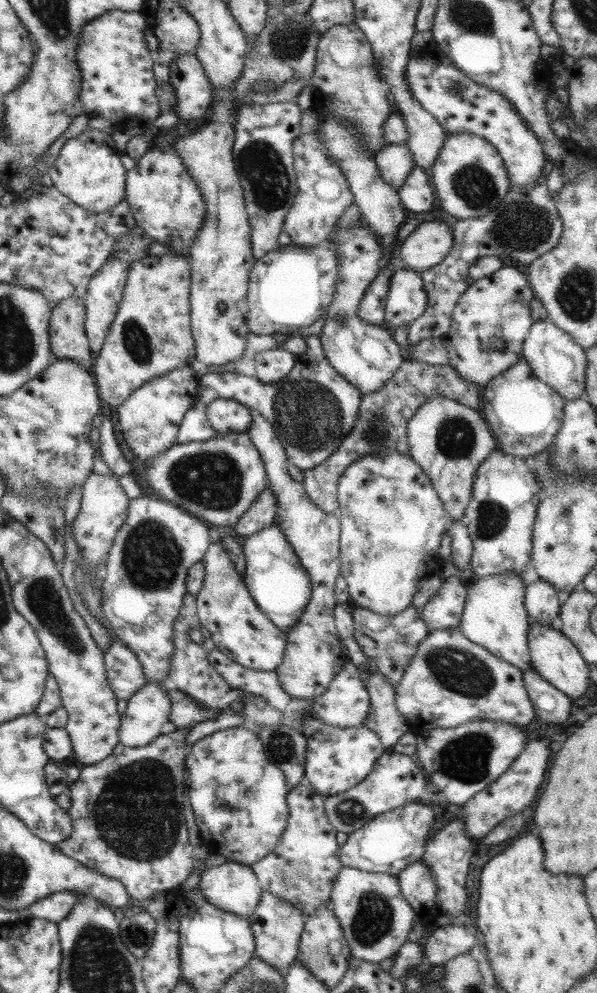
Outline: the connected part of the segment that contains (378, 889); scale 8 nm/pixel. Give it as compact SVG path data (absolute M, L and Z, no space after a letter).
M342 866L331 891L332 899L328 907L342 926L345 948L349 949L352 957L368 962L393 958L414 933L415 910L402 896L396 875Z

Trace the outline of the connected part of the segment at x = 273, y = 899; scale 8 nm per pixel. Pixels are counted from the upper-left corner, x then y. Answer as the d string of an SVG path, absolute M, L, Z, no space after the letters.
M265 890L261 894L259 905L249 918L255 938L253 954L265 960L273 968L286 971L297 960L300 937L304 933L305 919L289 901L282 900Z

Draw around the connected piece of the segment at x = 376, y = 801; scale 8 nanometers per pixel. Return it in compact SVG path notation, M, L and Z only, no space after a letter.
M385 750L377 759L372 772L362 782L341 794L325 798L325 814L328 822L337 832L348 835L364 827L376 816L394 810L414 801L440 806L432 791L428 790L425 772L414 756Z

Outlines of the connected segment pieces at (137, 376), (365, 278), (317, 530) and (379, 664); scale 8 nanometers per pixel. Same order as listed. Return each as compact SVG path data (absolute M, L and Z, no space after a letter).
M168 252L131 262L127 281L100 353L93 356L92 376L105 408L122 404L134 390L187 364L196 363L190 327L191 267L188 257Z
M361 218L351 228L335 234L335 245L339 254L339 281L336 283L330 307L324 312L324 327L318 337L321 341L328 362L361 394L378 391L394 377L400 369L404 356L395 342L391 329L384 325L376 326L366 323L358 317L360 299L365 290L379 273L382 264L383 250L379 238L370 232Z
M253 413L251 426L247 430L250 441L258 450L260 457L262 457L265 473L267 476L267 486L275 494L277 500L277 511L275 520L282 529L286 540L290 543L291 548L294 549L296 556L300 559L300 564L306 569L309 576L310 583L312 583L311 597L308 604L304 607L303 613L300 615L298 622L287 630L287 643L283 654L282 663L276 667L276 672L284 690L294 698L315 698L320 696L327 688L328 685L334 680L334 677L343 669L343 666L350 663L346 651L341 640L336 632L334 625L334 613L336 610L335 599L335 582L338 576L341 575L340 570L340 551L339 551L339 538L341 533L340 519L337 512L327 513L320 510L311 498L305 493L302 485L292 480L291 474L287 469L287 461L284 446L280 439L282 438L261 414Z
M353 606L354 638L362 652L376 662L376 670L394 686L402 680L406 667L415 657L417 646L428 636L429 627L422 620L420 609L409 606L395 616L376 614L366 608Z

